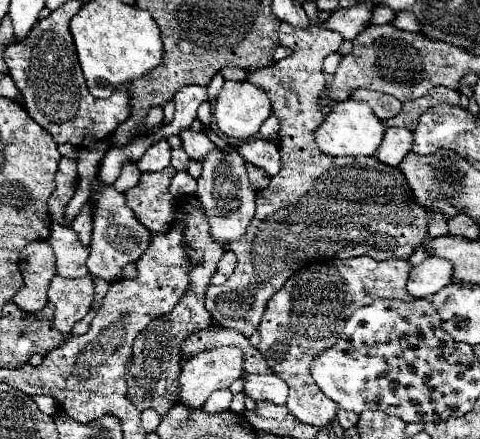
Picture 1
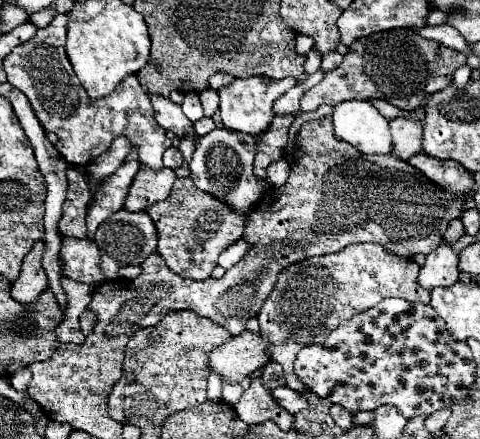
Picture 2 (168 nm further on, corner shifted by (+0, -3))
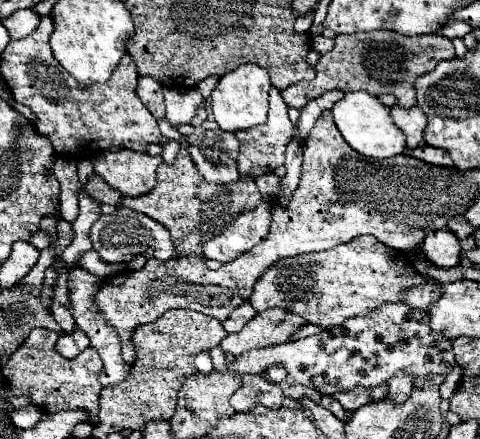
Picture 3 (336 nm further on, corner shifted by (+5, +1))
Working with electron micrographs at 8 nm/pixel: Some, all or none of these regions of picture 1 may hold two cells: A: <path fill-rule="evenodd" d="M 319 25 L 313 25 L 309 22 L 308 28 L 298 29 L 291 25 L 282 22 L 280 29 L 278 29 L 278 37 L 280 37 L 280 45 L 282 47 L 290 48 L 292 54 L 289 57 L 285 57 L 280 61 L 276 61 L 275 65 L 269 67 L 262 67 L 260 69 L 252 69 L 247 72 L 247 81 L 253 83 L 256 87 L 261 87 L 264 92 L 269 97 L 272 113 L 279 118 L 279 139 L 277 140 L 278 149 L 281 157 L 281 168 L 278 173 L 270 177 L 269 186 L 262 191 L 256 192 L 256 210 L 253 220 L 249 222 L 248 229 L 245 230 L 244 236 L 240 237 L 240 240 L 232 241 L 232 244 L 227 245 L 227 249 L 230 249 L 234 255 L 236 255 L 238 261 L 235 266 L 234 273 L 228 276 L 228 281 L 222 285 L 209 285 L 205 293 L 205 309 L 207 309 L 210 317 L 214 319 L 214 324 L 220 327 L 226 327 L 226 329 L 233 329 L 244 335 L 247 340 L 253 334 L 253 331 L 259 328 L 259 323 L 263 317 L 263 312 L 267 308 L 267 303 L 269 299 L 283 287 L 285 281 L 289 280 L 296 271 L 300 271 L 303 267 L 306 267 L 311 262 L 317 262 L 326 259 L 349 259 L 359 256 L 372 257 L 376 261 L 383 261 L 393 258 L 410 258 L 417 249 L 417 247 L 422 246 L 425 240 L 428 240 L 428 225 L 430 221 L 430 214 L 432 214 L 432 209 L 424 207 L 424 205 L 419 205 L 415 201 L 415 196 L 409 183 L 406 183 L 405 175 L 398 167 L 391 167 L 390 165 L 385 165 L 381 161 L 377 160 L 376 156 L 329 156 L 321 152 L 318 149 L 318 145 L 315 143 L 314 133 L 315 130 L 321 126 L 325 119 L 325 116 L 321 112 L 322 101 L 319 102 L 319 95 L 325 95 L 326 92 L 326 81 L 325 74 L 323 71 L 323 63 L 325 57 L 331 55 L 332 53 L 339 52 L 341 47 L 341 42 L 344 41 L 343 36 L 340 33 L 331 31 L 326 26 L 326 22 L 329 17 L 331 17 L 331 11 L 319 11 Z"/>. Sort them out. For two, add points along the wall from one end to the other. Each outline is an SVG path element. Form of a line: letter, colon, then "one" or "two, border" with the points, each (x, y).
A: one

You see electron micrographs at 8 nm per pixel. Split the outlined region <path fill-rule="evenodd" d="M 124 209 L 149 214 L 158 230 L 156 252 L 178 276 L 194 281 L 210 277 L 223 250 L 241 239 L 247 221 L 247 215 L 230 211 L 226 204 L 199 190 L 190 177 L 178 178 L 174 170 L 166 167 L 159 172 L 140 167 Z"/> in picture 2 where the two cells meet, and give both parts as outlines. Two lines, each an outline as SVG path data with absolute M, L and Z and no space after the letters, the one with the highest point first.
M140 167L125 200L124 209L131 212L147 211L147 208L167 199L177 179L174 170L166 167L159 172Z
M190 177L175 180L167 199L147 208L146 212L158 230L156 252L178 276L194 281L210 277L223 250L241 239L247 221L247 215L230 211L226 204L199 190Z

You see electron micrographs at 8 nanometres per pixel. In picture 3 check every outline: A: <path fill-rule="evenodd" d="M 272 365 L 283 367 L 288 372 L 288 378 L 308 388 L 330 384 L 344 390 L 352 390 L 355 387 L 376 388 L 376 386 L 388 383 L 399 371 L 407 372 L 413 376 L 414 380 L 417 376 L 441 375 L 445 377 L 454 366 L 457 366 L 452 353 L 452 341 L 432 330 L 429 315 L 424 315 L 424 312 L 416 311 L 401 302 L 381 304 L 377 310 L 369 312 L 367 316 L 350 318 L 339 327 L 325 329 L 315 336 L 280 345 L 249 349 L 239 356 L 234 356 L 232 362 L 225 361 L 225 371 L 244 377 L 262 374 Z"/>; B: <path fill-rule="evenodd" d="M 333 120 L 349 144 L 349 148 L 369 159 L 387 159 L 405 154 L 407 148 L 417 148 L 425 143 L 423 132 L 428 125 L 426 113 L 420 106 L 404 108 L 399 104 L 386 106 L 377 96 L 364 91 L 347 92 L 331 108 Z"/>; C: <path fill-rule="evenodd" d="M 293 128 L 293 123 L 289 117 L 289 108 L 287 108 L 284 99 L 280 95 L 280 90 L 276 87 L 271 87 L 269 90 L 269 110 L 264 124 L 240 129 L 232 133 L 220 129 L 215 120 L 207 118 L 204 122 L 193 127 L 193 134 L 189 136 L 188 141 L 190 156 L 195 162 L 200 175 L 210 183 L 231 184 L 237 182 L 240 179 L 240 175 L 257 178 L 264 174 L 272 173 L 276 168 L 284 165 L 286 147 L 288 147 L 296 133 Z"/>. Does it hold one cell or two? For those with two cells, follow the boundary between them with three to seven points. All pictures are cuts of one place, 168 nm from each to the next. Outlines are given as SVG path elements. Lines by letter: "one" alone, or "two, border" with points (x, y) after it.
A: one
B: two, border (390, 107), (389, 113), (393, 122), (404, 134), (405, 143), (408, 147)
C: two, border (233, 133), (238, 149), (236, 167), (240, 174)

